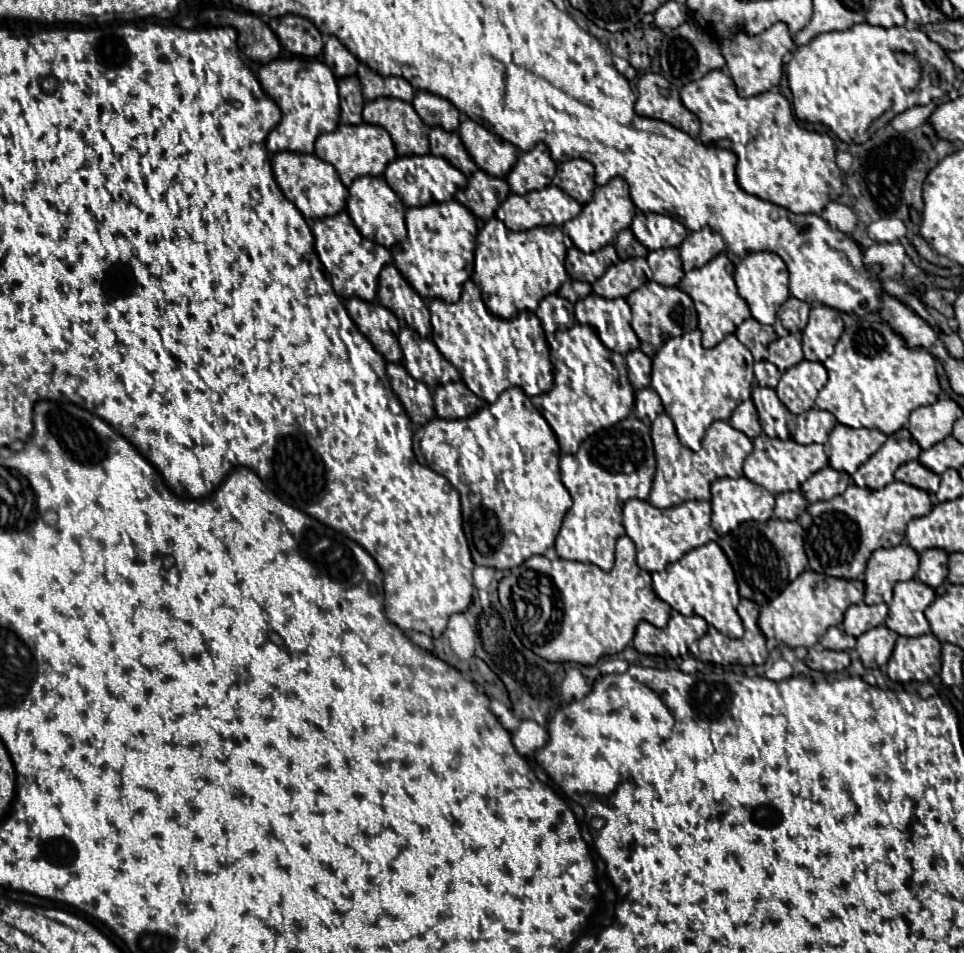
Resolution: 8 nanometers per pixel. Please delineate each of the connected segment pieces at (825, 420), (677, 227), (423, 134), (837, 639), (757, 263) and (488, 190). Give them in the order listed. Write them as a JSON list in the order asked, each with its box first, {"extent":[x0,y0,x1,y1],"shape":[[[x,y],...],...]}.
[{"extent":[793,408,837,444],"shape":[[[811,408],[809,412],[797,416],[797,432],[795,432],[793,440],[799,444],[811,444],[811,442],[825,444],[827,436],[835,424],[837,424],[837,420],[831,412]]]},{"extent":[631,212,687,250],"shape":[[[637,212],[631,230],[647,250],[679,246],[687,238],[687,228],[679,220],[653,212]]]},{"extent":[363,98,429,156],"shape":[[[377,98],[365,104],[363,108],[363,122],[383,126],[395,144],[395,150],[399,156],[423,156],[429,152],[429,126],[423,124],[423,120],[417,116],[415,108],[409,102],[397,100],[397,98]]]},{"extent":[821,626,853,650],"shape":[[[831,626],[821,638],[821,646],[827,650],[849,650],[853,648],[853,640],[839,626]]]},{"extent":[735,252,791,324],"shape":[[[753,252],[753,254],[745,256],[735,266],[735,284],[737,284],[739,294],[747,300],[753,318],[761,324],[773,324],[777,320],[779,306],[791,296],[789,288],[787,288],[787,284],[789,284],[787,266],[773,252]]]},{"extent":[455,170,509,220],"shape":[[[477,170],[471,178],[465,190],[459,190],[455,194],[457,202],[463,202],[481,220],[491,220],[495,216],[495,210],[499,208],[499,202],[509,196],[509,186],[501,178],[493,178],[485,174],[483,170]]]}]

